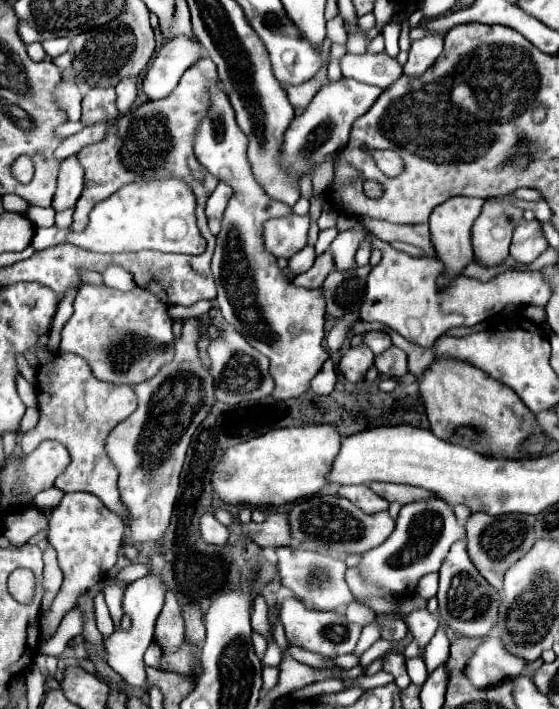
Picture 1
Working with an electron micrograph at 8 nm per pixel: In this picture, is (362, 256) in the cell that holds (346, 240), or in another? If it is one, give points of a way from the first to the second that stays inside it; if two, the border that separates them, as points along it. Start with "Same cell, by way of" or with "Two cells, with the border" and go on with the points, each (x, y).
Two cells, with the border (356, 266), (355, 253), (357, 252), (359, 245), (361, 245), (361, 243), (370, 234)

